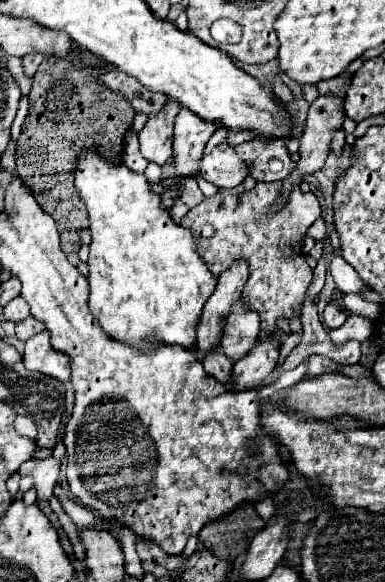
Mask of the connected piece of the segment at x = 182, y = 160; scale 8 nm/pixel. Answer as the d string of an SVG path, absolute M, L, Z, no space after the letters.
M181 108L175 120L175 142L173 142L173 158L177 164L177 178L197 176L199 174L199 158L207 140L217 130L217 124L209 124L201 120L195 112Z

